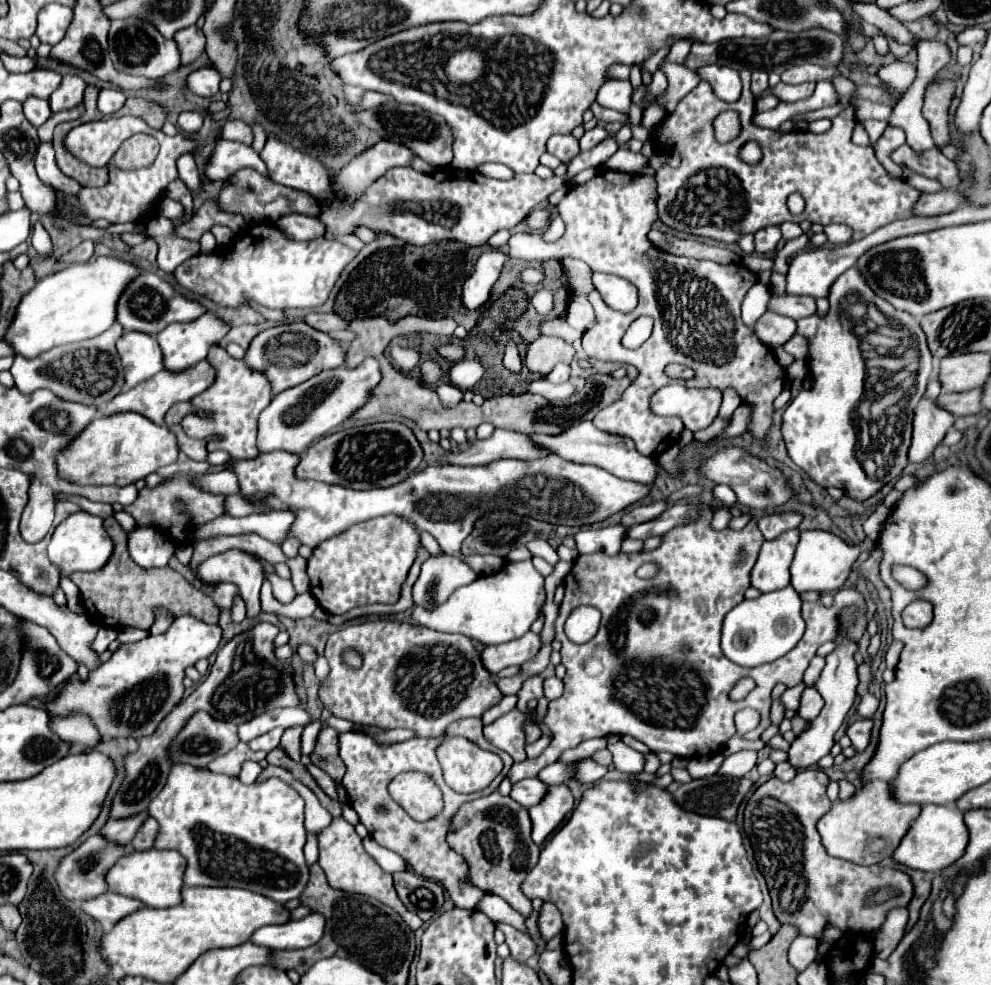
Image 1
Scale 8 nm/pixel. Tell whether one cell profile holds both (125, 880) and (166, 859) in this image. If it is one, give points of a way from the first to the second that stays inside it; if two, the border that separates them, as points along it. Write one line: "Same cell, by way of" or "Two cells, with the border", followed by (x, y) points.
Same cell, by way of (141, 873)

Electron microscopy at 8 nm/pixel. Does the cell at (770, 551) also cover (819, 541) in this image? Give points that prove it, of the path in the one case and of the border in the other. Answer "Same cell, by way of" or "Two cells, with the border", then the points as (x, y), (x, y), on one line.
Two cells, with the border (790, 585), (790, 567), (795, 555), (795, 550), (797, 549), (800, 540), (800, 533)

